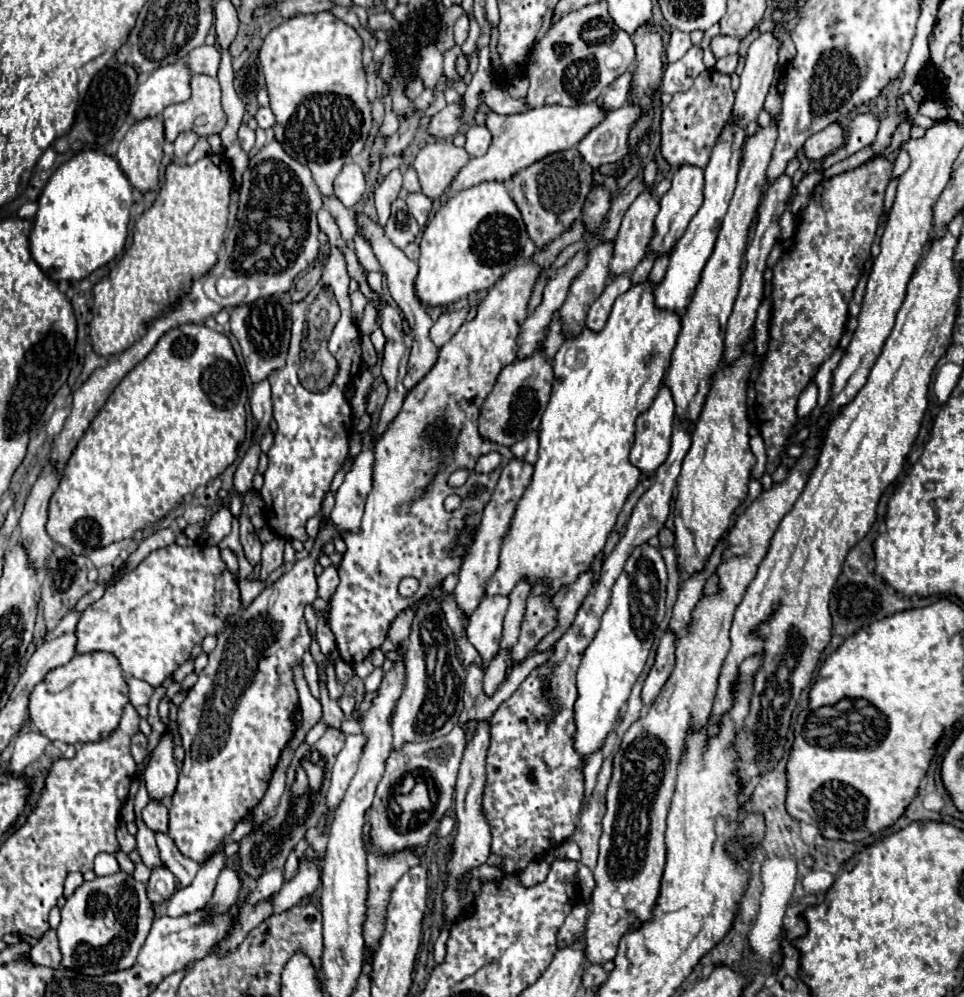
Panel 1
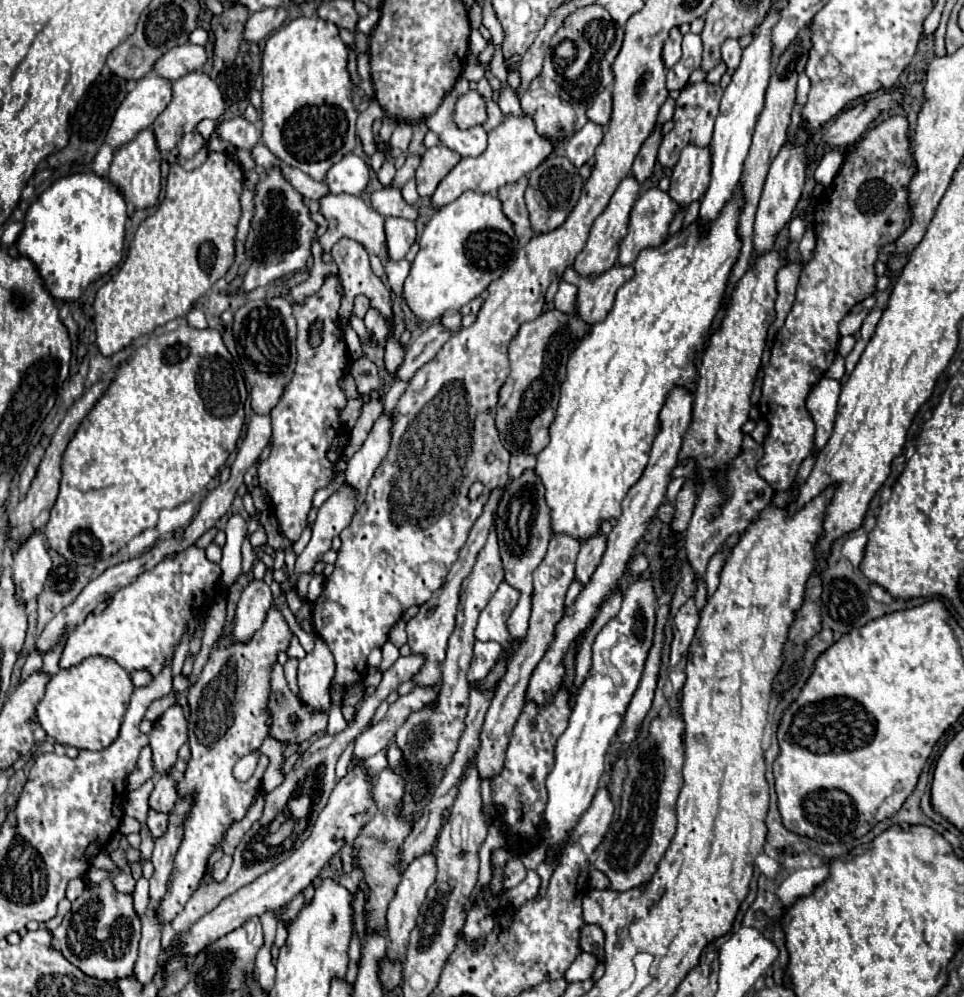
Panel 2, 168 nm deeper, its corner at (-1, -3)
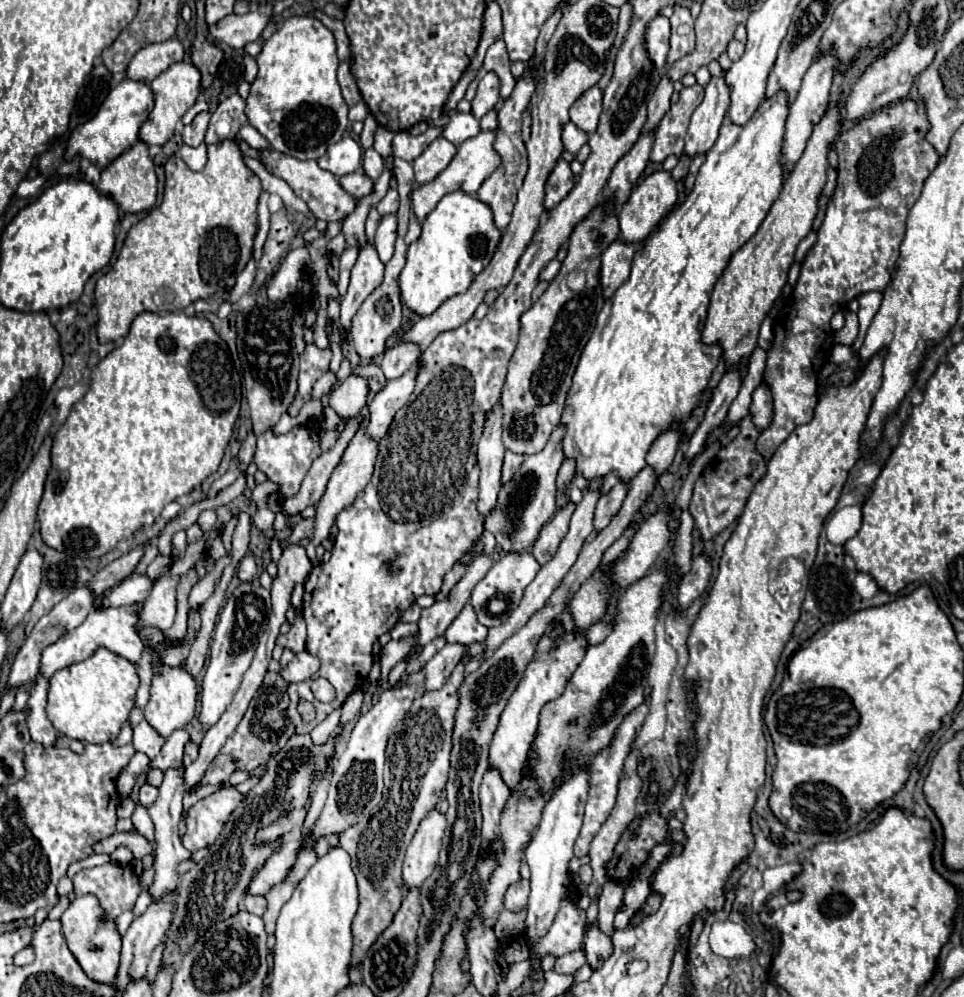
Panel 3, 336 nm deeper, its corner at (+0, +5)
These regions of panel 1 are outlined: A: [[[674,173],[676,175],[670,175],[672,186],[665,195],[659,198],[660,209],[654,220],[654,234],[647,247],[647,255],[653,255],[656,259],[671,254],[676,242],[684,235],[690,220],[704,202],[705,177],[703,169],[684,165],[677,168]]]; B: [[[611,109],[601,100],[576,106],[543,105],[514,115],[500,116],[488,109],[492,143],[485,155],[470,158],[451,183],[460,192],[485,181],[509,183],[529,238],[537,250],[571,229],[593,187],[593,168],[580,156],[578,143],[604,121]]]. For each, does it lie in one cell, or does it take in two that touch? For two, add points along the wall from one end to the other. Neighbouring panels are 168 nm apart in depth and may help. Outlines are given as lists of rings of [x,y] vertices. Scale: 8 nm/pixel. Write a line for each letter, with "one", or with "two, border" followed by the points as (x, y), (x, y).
A: one
B: two, border (576, 146), (552, 152), (521, 168), (509, 182)

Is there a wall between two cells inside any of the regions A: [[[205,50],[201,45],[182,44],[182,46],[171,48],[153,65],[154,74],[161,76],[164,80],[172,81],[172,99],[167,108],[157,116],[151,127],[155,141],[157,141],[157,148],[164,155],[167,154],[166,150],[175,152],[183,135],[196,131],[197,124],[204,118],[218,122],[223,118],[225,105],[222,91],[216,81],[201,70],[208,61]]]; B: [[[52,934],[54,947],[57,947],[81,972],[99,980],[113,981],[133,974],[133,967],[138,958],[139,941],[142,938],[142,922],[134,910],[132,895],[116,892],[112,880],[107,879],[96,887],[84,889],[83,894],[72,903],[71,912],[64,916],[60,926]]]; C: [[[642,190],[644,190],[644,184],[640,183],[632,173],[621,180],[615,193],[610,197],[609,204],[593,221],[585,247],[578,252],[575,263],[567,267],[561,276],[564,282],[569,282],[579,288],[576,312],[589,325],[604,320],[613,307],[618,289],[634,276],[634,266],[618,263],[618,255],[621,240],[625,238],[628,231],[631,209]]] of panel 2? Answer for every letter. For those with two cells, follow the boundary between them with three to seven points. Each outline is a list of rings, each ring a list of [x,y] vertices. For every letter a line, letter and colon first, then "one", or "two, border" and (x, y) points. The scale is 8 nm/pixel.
A: two, border (200, 69), (187, 72), (172, 81)
B: one
C: two, border (617, 263), (596, 275), (581, 275), (572, 264)

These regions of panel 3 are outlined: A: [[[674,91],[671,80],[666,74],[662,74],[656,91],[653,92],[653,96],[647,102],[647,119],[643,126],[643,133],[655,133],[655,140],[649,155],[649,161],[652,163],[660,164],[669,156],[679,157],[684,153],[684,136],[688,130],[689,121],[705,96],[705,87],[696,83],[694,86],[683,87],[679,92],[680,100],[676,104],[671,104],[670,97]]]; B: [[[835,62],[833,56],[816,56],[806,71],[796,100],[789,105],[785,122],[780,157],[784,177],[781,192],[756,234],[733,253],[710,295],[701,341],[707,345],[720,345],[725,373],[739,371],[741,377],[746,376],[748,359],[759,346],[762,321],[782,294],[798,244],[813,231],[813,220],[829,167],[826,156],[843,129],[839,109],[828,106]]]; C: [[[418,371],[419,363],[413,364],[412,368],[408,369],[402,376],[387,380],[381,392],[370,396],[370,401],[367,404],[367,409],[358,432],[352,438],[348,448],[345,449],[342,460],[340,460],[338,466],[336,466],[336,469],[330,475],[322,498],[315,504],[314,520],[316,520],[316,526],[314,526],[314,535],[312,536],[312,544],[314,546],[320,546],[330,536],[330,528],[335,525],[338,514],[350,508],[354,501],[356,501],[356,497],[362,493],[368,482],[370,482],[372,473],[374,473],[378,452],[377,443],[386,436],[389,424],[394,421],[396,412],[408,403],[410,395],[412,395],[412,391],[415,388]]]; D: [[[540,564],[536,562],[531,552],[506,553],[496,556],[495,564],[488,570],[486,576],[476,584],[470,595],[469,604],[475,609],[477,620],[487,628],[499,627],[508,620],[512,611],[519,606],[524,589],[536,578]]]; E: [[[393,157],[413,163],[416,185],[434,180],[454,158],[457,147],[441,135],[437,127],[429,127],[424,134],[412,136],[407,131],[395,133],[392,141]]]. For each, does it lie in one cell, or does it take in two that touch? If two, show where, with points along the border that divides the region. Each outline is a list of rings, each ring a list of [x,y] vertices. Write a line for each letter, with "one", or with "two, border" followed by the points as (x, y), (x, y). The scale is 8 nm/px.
A: two, border (671, 104), (659, 121), (655, 133)
B: two, border (829, 108), (813, 127), (803, 152), (784, 178)
C: two, border (365, 414), (367, 418), (365, 434), (376, 443)
D: one
E: two, border (440, 135), (426, 148), (413, 162)

